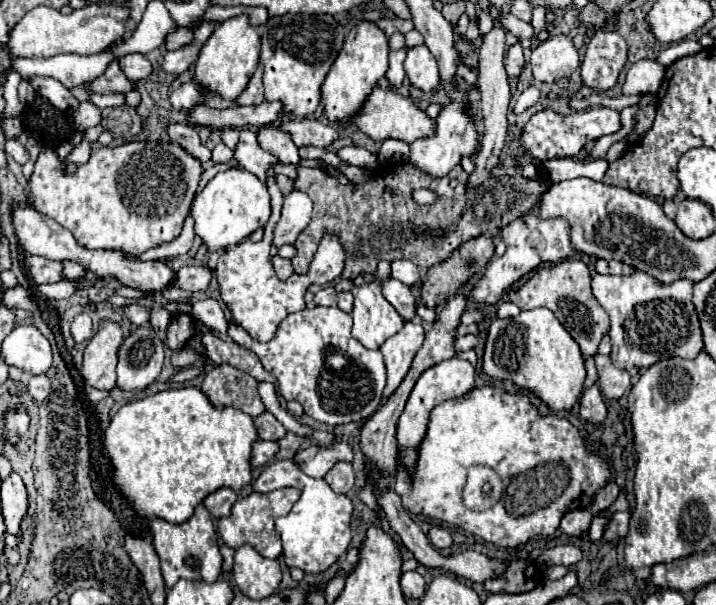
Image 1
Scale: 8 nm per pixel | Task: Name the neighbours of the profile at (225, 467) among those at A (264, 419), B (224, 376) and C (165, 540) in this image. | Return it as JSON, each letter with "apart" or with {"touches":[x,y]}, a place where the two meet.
{"A":{"touches":[255,428]},"B":{"touches":[224,407]},"C":{"touches":[176,523]}}

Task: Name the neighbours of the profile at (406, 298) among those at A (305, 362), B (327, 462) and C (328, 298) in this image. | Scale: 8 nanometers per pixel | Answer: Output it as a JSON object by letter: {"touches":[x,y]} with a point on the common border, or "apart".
{"A":"apart","B":"apart","C":"apart"}

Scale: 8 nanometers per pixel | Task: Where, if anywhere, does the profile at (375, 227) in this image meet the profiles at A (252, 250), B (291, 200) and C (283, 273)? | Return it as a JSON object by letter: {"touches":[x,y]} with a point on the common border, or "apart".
{"A":{"touches":[278,187]},"B":{"touches":[311,212]},"C":{"touches":[292,266]}}

